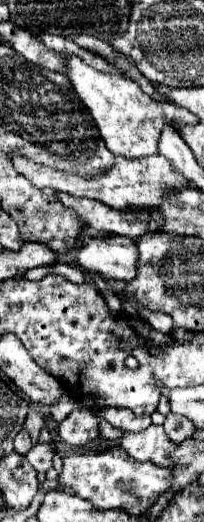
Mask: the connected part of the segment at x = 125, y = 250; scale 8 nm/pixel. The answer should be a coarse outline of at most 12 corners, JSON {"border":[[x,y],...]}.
{"border":[[87,238],[81,268],[115,280],[135,276],[135,240]]}

